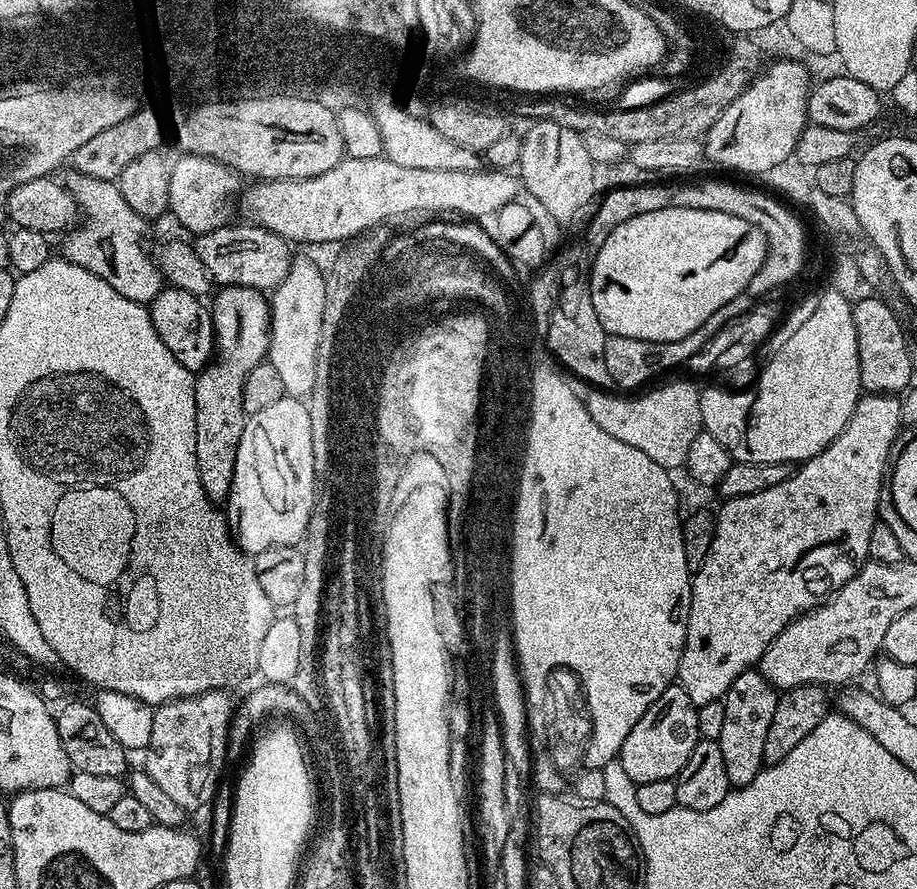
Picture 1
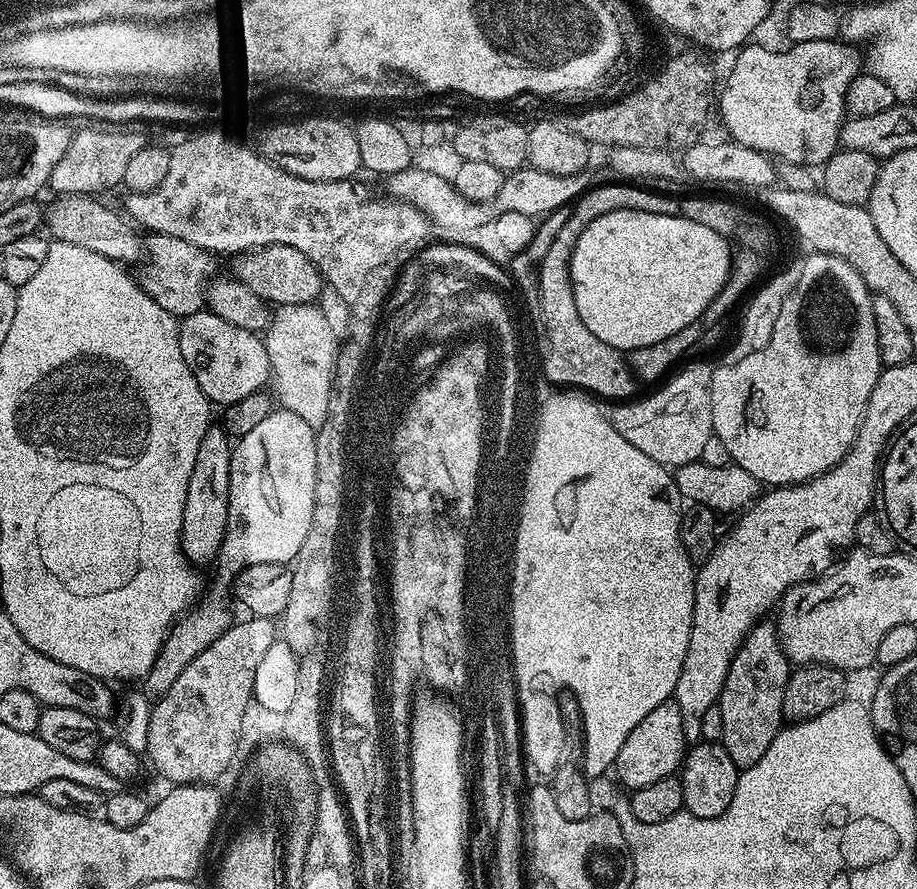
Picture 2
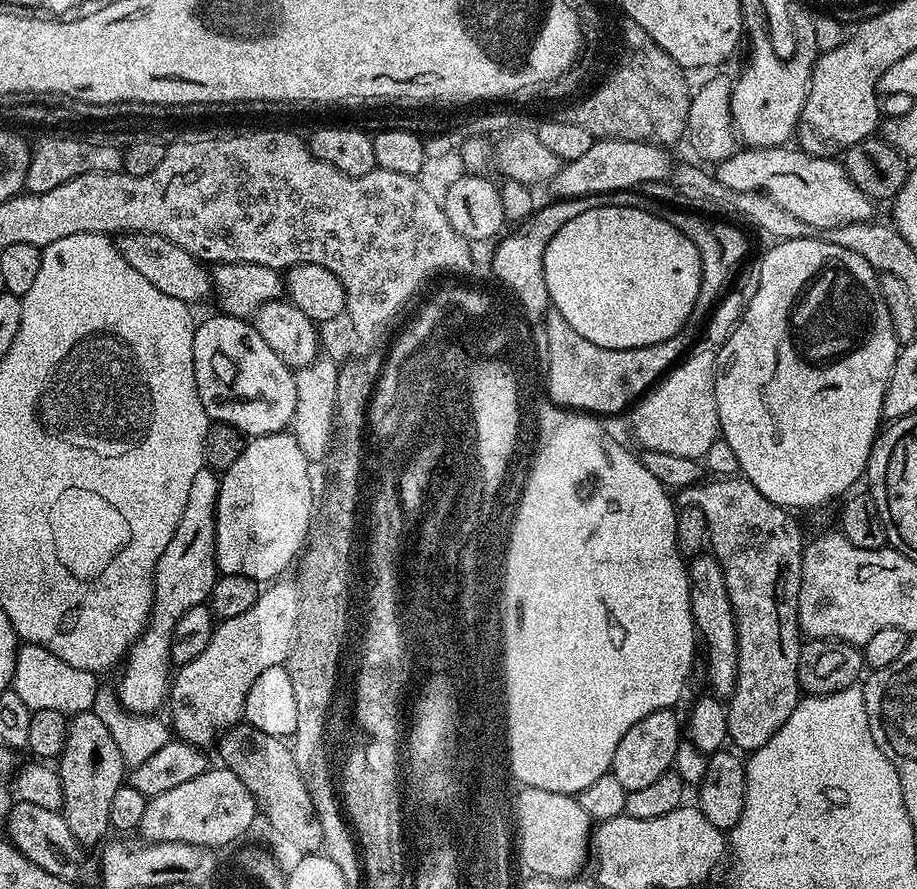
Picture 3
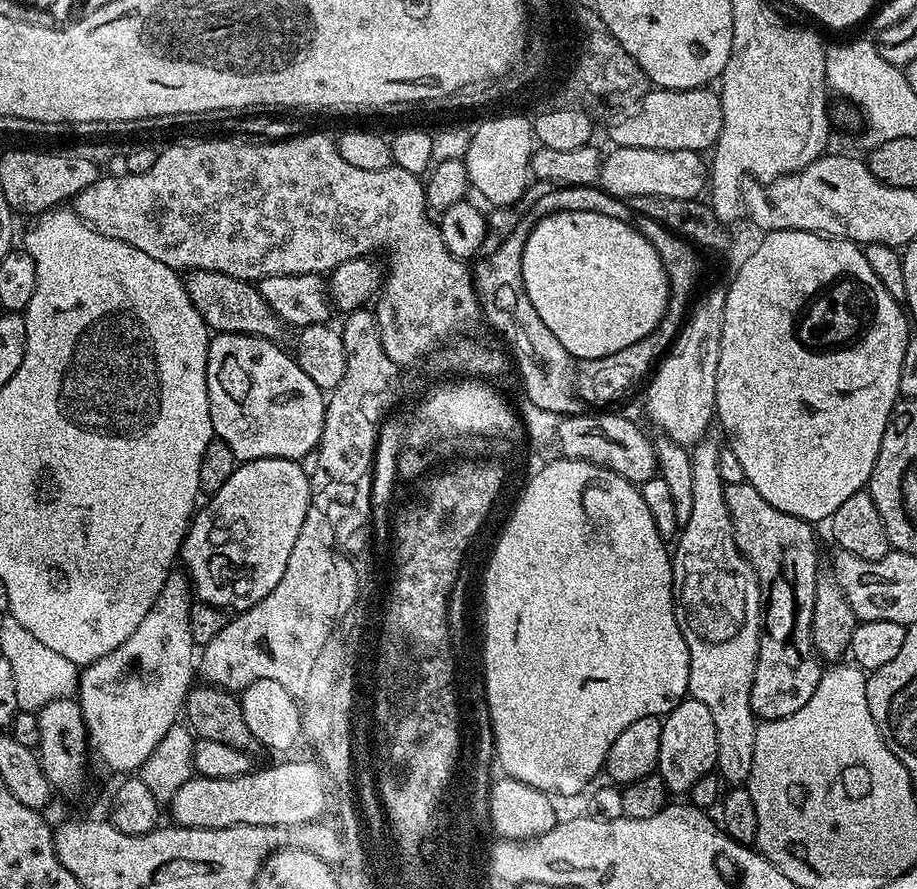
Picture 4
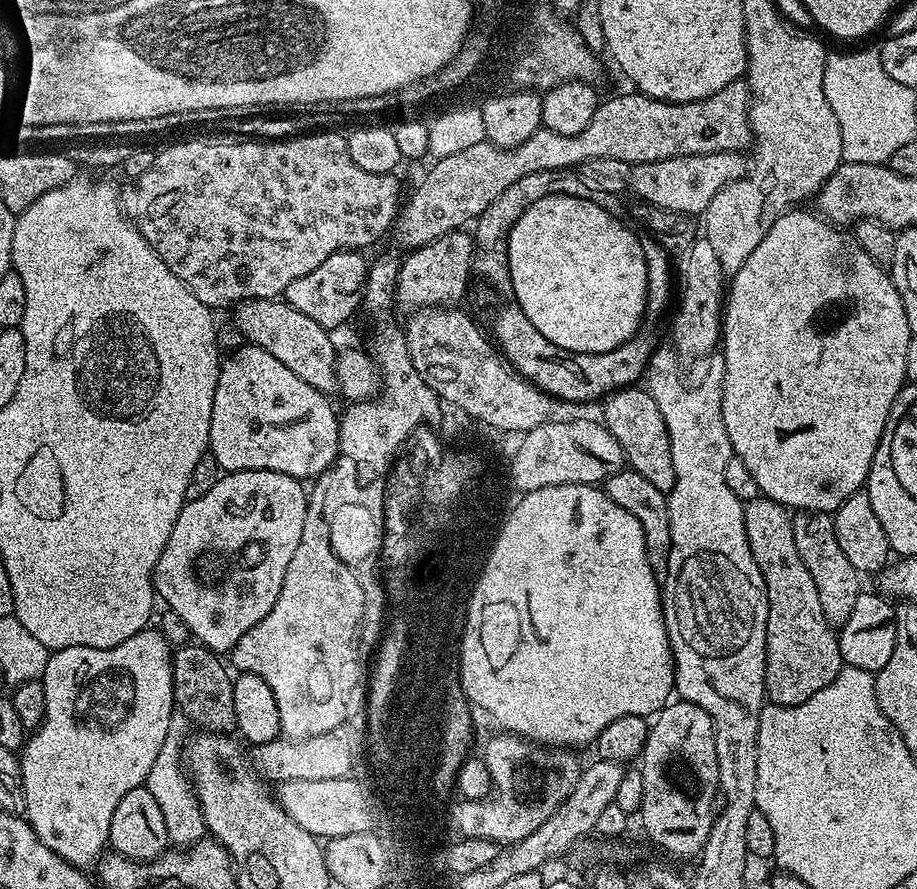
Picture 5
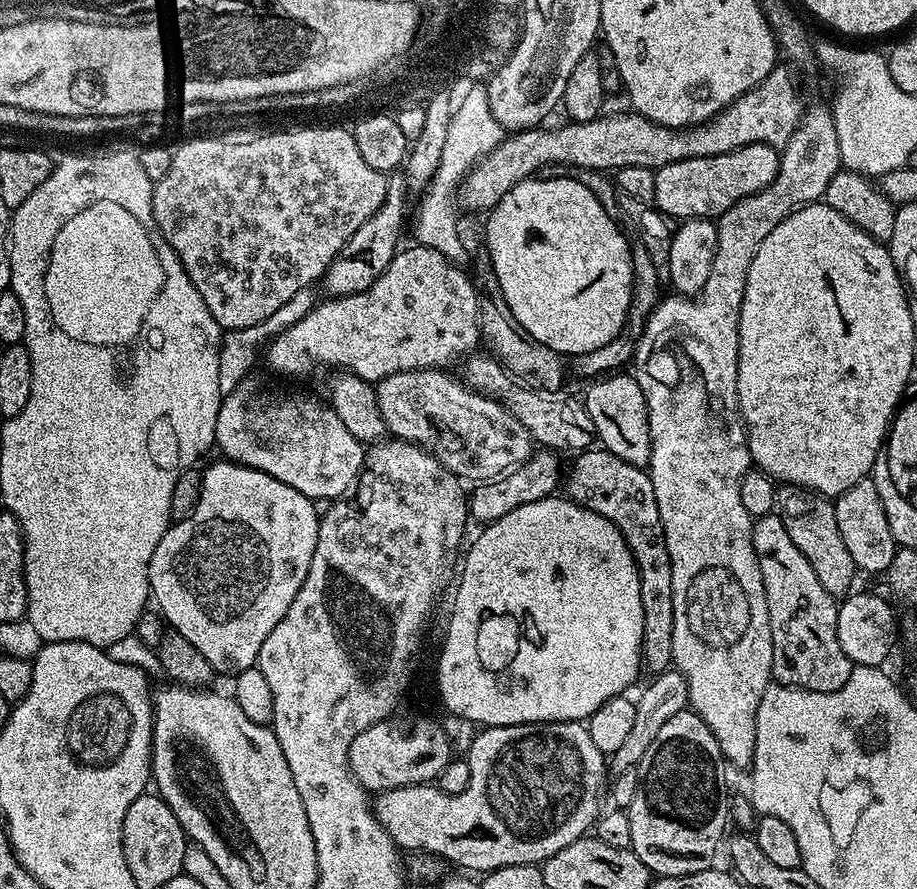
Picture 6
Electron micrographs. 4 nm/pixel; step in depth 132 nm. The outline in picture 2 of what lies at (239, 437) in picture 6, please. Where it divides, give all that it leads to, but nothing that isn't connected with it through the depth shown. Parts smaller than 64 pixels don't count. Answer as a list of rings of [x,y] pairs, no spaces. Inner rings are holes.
[[[211,310],[183,317],[179,326],[182,358],[186,358],[186,366],[190,366],[194,378],[198,378],[202,394],[206,394],[213,405],[242,402],[242,398],[250,398],[250,394],[261,391],[264,383],[269,383],[271,364],[264,341],[257,333],[242,330],[242,326],[230,326],[230,322],[218,318]]]

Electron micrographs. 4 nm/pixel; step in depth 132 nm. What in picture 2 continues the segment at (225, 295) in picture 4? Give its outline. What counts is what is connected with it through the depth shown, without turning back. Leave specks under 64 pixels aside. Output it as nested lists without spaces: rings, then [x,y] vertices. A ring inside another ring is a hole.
[[[95,195],[90,196],[60,196],[56,198],[49,208],[46,208],[46,228],[48,224],[47,235],[52,240],[61,240],[70,242],[70,246],[82,246],[85,250],[94,250],[94,254],[102,254],[102,258],[110,258],[121,266],[130,266],[128,264],[139,265],[146,256],[146,240],[138,231],[137,225],[123,211],[111,208],[108,204],[103,204],[103,199]]]

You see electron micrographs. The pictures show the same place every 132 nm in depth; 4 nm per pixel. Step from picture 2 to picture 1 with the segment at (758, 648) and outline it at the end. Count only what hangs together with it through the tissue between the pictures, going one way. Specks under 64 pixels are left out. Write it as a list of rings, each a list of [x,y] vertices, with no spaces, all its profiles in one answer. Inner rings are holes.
[[[749,670],[738,674],[724,695],[724,713],[722,714],[722,734],[719,741],[722,746],[722,758],[726,762],[726,778],[732,788],[741,788],[750,782],[765,767],[766,730],[770,730],[770,718],[774,718],[777,689],[772,687],[759,670]]]

